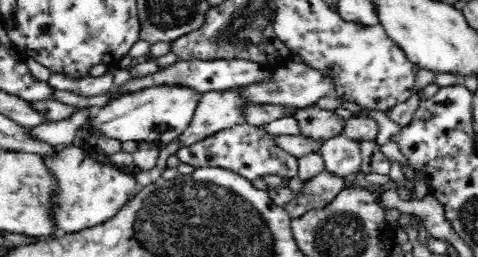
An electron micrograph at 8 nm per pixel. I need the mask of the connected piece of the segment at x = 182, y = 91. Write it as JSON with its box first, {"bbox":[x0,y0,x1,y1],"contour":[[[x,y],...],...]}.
{"bbox":[93,86,202,146],"contour":[[[153,86],[139,92],[123,94],[112,99],[103,108],[94,111],[93,119],[104,136],[127,140],[159,143],[163,146],[181,134],[193,116],[197,101],[202,94],[182,86]]]}

